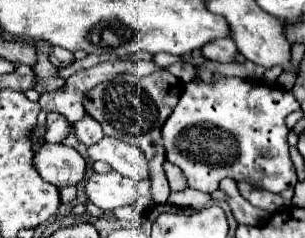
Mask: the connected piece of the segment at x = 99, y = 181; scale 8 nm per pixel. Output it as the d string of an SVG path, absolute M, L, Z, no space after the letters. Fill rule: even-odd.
M110 171L104 175L94 173L86 181L86 195L96 207L100 207L106 213L112 213L118 207L136 205L140 197L136 181L122 177L116 171Z

